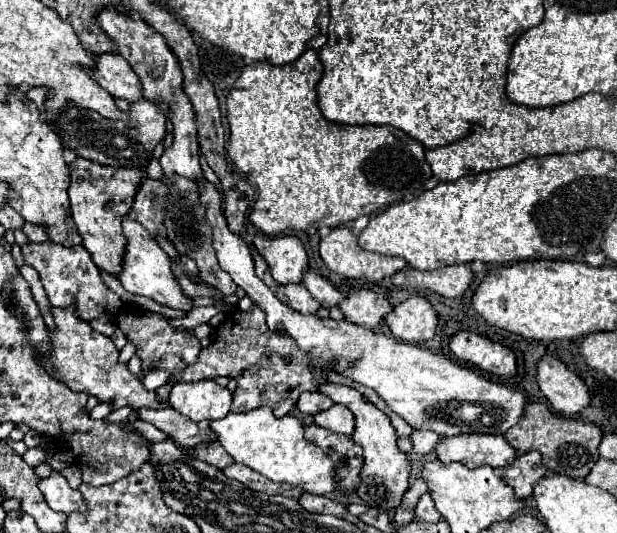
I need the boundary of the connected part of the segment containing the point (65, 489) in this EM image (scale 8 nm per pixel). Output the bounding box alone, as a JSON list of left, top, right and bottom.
[40,472,88,514]

